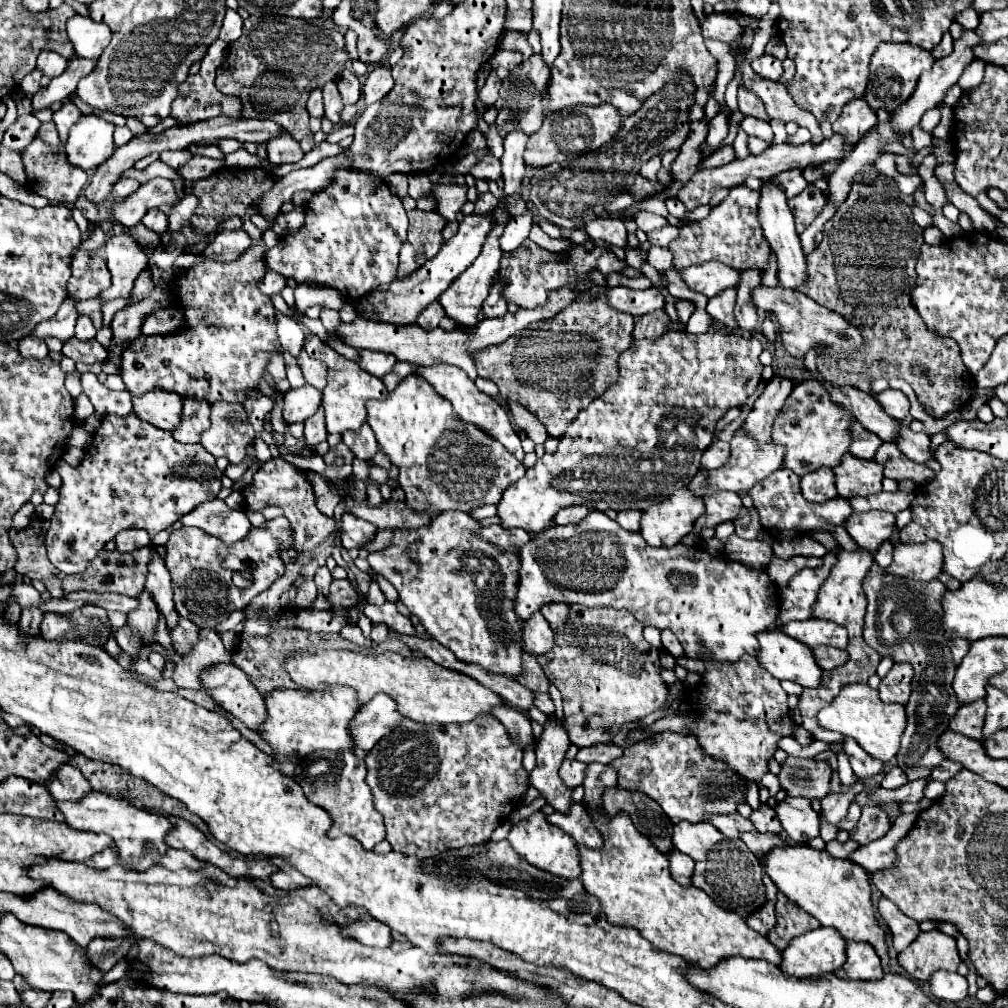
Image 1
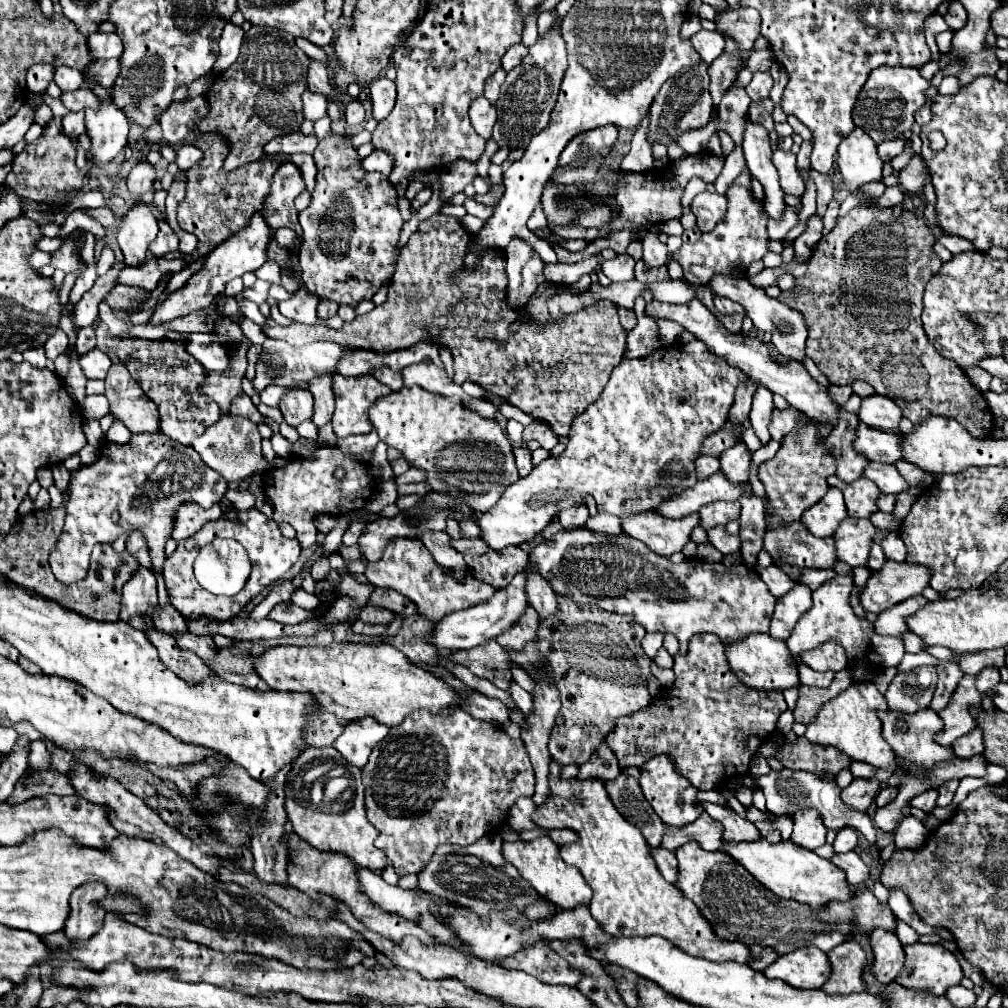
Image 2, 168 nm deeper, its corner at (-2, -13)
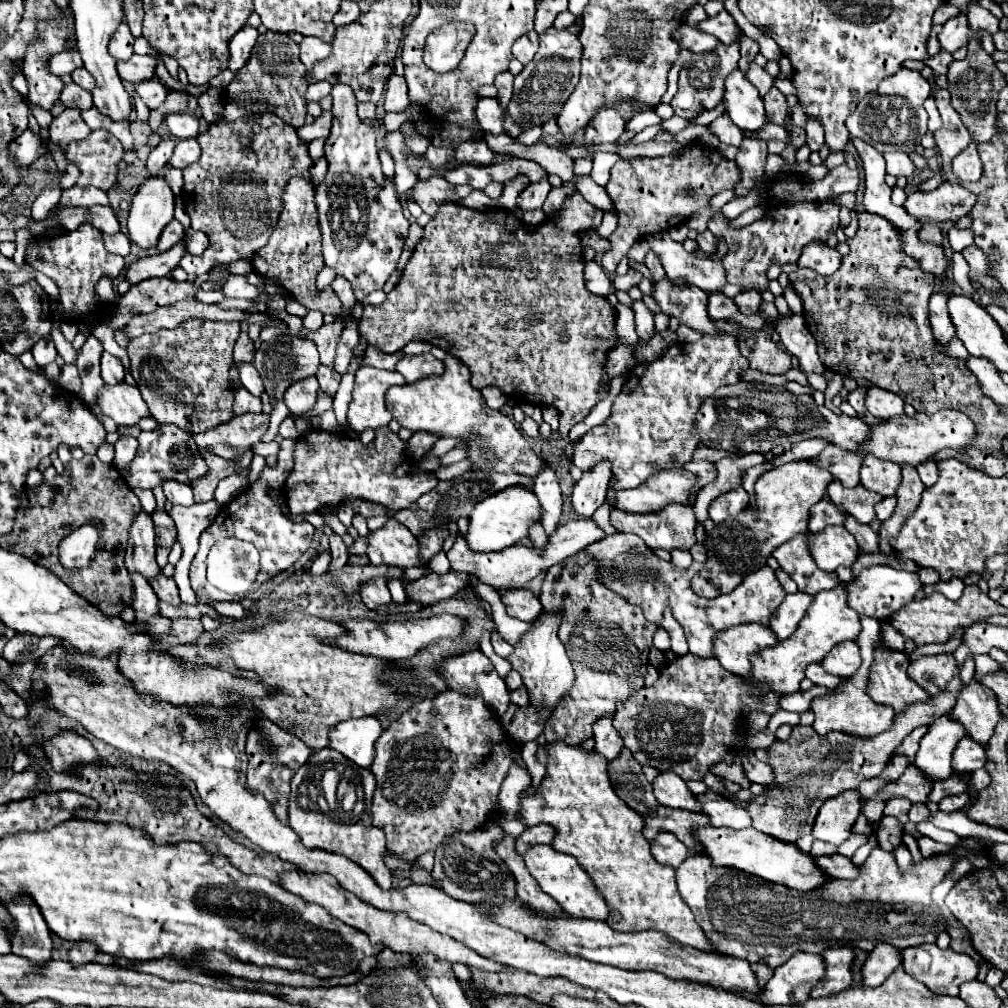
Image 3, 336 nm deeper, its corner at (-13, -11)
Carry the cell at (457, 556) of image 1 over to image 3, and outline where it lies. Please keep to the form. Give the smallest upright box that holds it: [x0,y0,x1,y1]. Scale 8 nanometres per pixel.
[367,518,427,570]

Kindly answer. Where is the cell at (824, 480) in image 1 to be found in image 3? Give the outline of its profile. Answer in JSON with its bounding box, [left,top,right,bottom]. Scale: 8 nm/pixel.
[809,498,845,532]

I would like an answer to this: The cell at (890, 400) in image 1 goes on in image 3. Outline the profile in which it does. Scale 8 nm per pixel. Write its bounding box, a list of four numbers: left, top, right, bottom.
[865,386,903,420]

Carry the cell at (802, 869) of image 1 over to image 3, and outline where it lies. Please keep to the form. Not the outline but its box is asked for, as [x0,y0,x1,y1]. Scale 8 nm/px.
[695,826,829,892]

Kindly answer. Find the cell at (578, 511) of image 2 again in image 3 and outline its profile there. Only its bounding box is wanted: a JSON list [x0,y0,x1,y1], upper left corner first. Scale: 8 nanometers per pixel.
[571,462,611,518]

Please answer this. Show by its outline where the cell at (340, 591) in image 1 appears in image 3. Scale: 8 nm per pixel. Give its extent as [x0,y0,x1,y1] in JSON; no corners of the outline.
[213,602,251,620]

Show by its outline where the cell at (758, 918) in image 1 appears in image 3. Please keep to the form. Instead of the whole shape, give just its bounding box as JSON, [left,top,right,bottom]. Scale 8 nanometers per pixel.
[753,962,773,986]

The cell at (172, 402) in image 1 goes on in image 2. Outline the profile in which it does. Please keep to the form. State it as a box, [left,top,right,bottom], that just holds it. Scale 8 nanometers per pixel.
[104,362,158,434]

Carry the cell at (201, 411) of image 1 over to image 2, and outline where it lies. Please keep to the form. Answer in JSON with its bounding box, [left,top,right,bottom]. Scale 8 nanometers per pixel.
[122,338,222,444]

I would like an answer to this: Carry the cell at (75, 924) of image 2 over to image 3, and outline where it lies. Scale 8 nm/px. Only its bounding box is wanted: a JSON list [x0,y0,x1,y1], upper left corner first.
[69,942,97,964]

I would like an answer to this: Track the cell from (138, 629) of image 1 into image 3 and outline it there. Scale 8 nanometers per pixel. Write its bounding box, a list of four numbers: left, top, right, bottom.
[125,512,161,580]

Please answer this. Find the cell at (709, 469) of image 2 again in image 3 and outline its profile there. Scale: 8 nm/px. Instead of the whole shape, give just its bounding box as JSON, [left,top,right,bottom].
[683,460,715,490]

